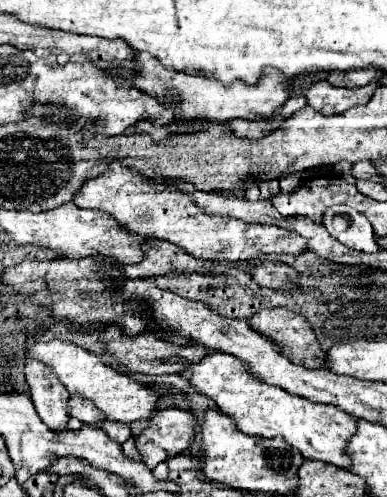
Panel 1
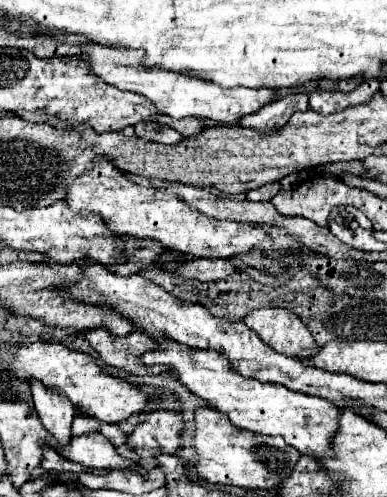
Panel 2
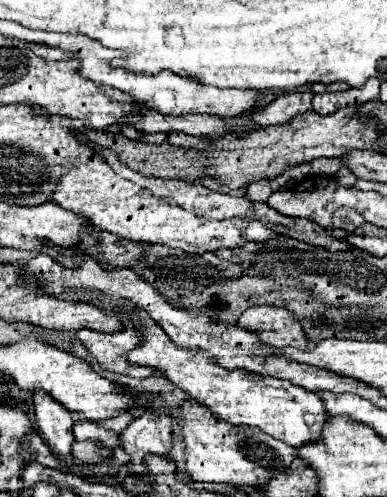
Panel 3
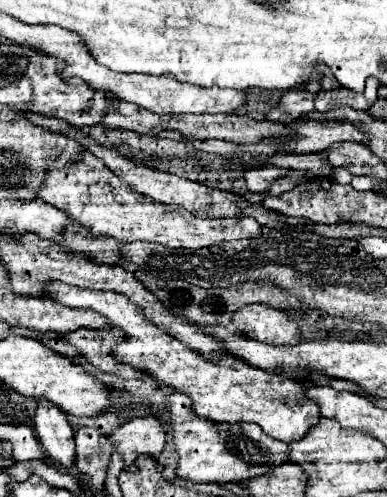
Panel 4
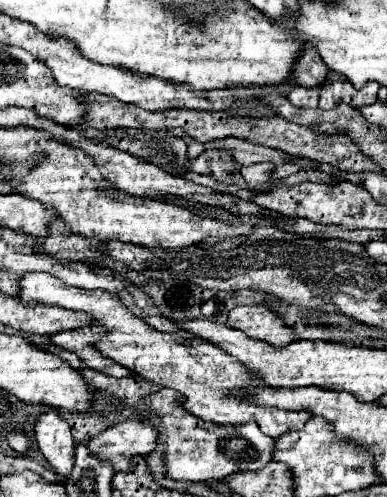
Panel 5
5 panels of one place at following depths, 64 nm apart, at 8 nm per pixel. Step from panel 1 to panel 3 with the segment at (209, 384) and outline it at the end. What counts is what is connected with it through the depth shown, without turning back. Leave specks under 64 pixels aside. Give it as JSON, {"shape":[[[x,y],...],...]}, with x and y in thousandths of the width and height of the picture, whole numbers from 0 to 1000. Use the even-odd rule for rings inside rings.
{"shape":[[[372,632],[362,640],[367,660],[357,664],[372,684],[362,700],[331,712],[336,732],[408,740],[419,757],[481,785],[522,817],[548,825],[568,845],[589,845],[605,857],[661,857],[682,873],[718,881],[760,901],[775,901],[775,893],[796,893],[796,885],[817,885],[837,853],[853,845],[822,793],[791,789],[786,781],[770,781],[739,765],[708,765],[636,744],[594,748],[574,740],[537,708],[465,700],[444,692],[434,676],[424,676],[408,652],[393,652],[393,644],[382,644]]]}

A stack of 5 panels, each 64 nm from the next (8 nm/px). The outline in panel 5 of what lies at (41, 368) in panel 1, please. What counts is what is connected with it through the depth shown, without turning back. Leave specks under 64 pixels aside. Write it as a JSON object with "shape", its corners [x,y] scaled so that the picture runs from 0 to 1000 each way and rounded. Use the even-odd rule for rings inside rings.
{"shape":[[[145,829],[103,833],[93,849],[93,885],[140,950],[176,962],[191,942],[191,881],[176,849]]]}

